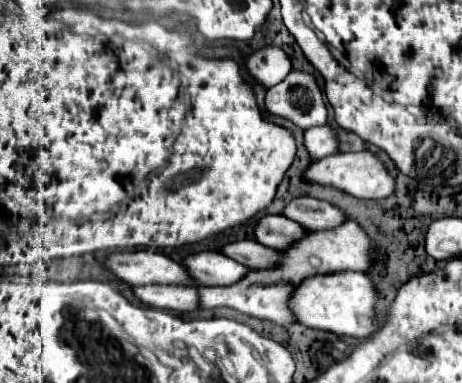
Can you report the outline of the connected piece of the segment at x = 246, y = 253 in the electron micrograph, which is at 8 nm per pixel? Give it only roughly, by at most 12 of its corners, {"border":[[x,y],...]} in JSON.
{"border":[[244,239],[222,253],[248,269],[268,269],[276,251]]}

